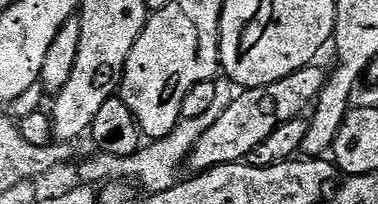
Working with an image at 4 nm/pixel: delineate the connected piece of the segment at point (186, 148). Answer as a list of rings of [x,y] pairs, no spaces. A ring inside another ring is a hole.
[[[227,79],[216,81],[216,94],[214,95],[214,104],[198,119],[190,119],[184,121],[180,137],[180,149],[168,149],[169,142],[164,139],[156,139],[151,143],[145,144],[138,152],[129,157],[106,157],[103,155],[97,156],[97,161],[88,161],[80,169],[81,182],[96,183],[92,181],[103,182],[105,179],[123,179],[125,182],[133,183],[132,181],[144,181],[147,177],[172,177],[175,178],[181,168],[185,168],[188,154],[192,148],[198,143],[198,139],[206,132],[210,131],[210,127],[214,127],[214,122],[217,121],[218,115],[222,115],[222,111],[226,111],[226,107],[230,107],[234,96],[234,86]]]

